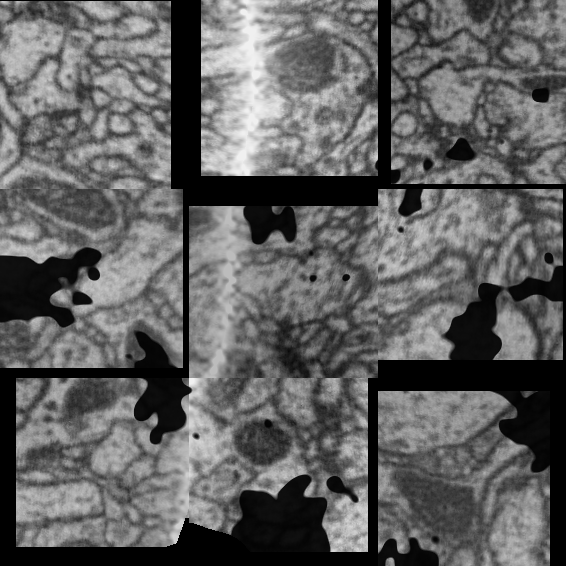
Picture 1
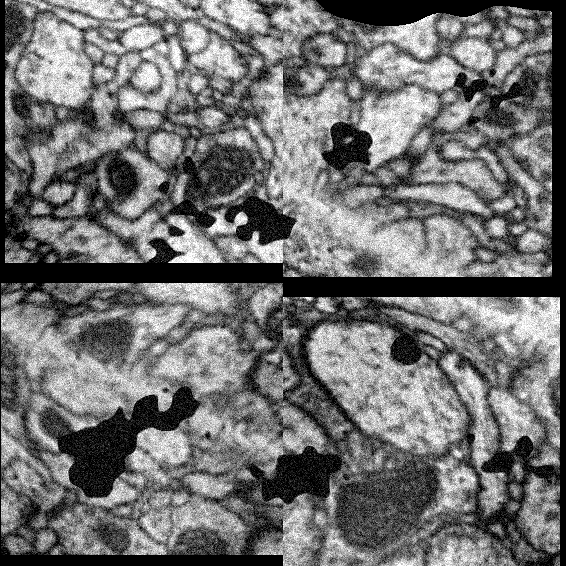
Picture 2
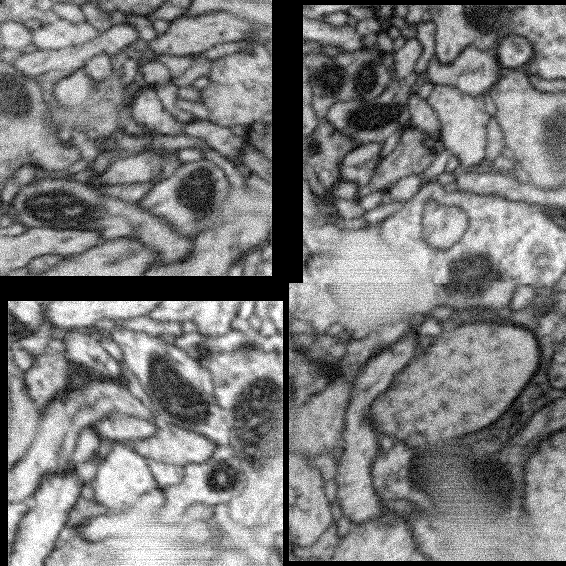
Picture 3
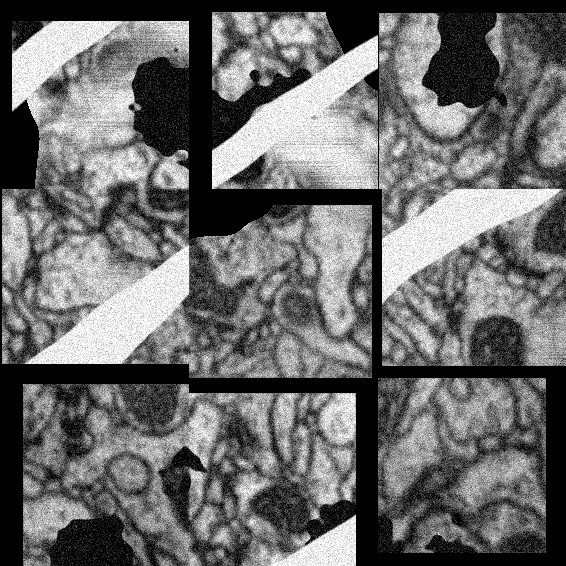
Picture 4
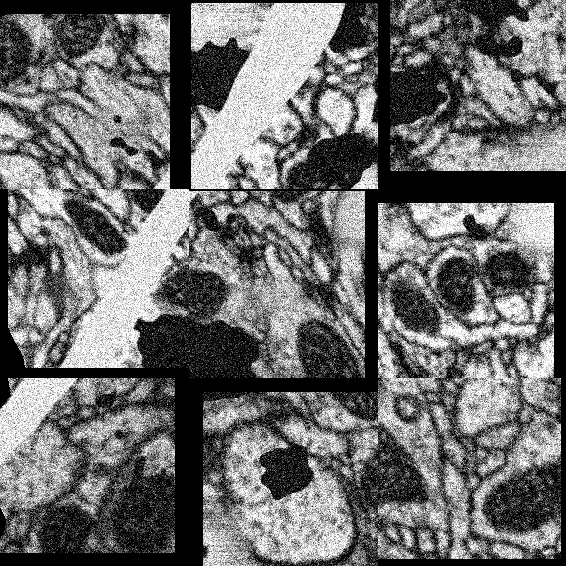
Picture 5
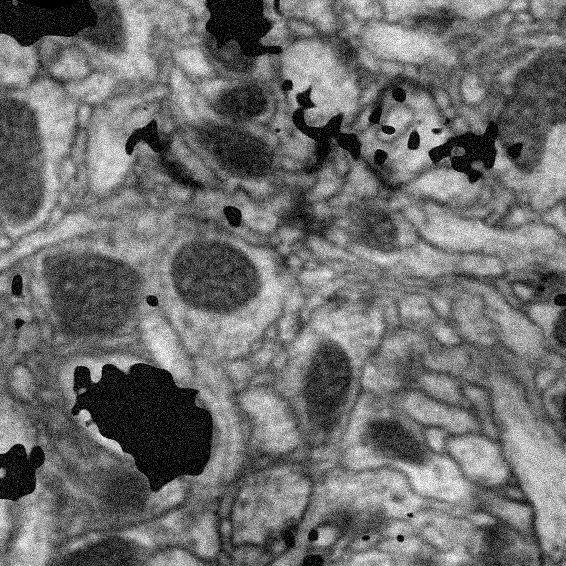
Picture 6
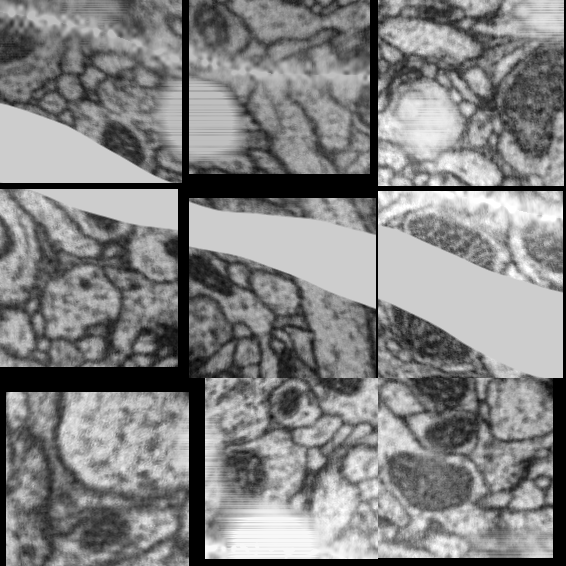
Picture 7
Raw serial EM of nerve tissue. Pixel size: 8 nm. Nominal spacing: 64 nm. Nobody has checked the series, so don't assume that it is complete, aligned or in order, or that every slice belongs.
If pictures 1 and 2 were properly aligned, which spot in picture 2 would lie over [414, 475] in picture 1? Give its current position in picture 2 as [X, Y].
[409, 479]

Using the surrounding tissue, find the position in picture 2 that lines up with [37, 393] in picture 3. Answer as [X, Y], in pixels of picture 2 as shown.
[270, 393]

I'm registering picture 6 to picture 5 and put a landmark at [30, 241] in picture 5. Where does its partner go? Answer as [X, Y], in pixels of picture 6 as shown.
[393, 515]

